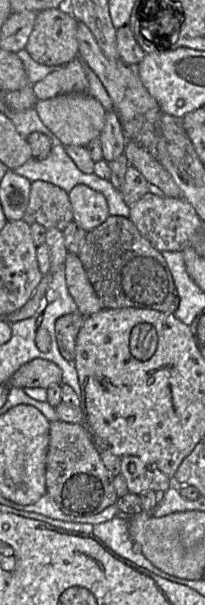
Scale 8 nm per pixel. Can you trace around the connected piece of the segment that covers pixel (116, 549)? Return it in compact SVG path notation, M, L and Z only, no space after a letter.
M116 515L107 522L94 525L92 533L118 556L125 558L162 578L182 584L182 578L172 576L158 569L141 553L129 535L129 522L127 519Z

